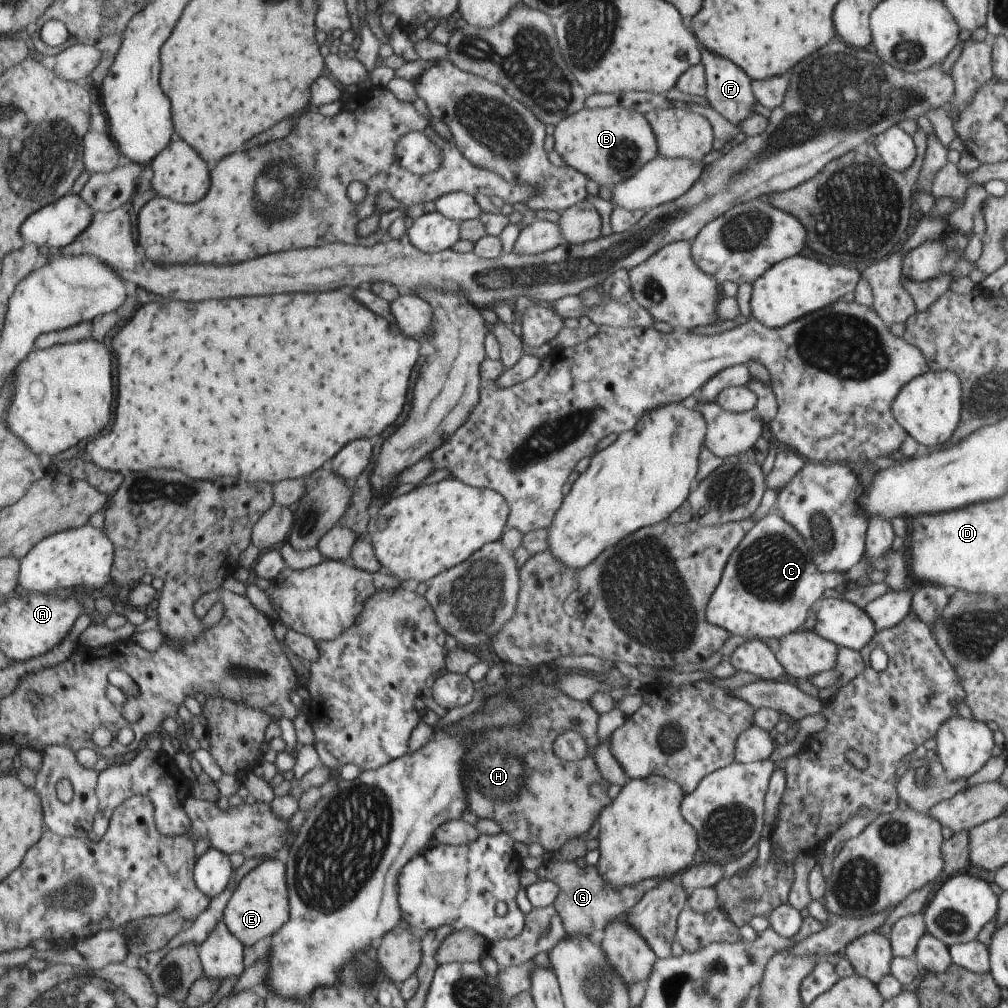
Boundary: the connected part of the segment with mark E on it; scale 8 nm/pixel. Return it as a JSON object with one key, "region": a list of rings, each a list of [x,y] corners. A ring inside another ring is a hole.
{"region":[[[265,859],[236,889],[226,909],[225,920],[245,946],[257,946],[268,942],[278,930],[282,930],[282,926],[290,922],[290,914],[293,914],[293,907],[287,863],[279,859]]]}

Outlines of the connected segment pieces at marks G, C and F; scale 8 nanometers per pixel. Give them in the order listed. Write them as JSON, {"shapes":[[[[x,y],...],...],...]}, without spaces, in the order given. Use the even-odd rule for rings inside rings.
{"shapes":[[[[551,860],[547,865],[541,865],[536,870],[540,878],[548,878],[558,884],[560,892],[554,899],[554,908],[558,910],[566,935],[589,934],[594,930],[605,930],[610,920],[624,915],[632,910],[644,896],[644,890],[639,886],[624,886],[620,890],[612,890],[610,884],[600,876],[597,866],[586,865],[584,868],[574,862],[558,862]],[[624,896],[624,904],[622,904]]],[[[776,510],[756,522],[732,554],[716,592],[710,597],[706,609],[710,624],[746,640],[780,639],[798,630],[806,622],[816,600],[822,598],[828,588],[832,590],[848,580],[842,572],[818,570],[804,542],[802,534],[798,534]]],[[[701,47],[702,61],[705,70],[705,79],[707,86],[708,104],[718,112],[722,114],[728,122],[732,124],[740,125],[742,120],[746,120],[750,114],[754,112],[754,104],[757,102],[757,97],[753,91],[753,81],[746,74],[742,67],[736,66],[734,62],[728,60],[728,58],[722,58],[716,54],[712,54],[708,48]]]]}

